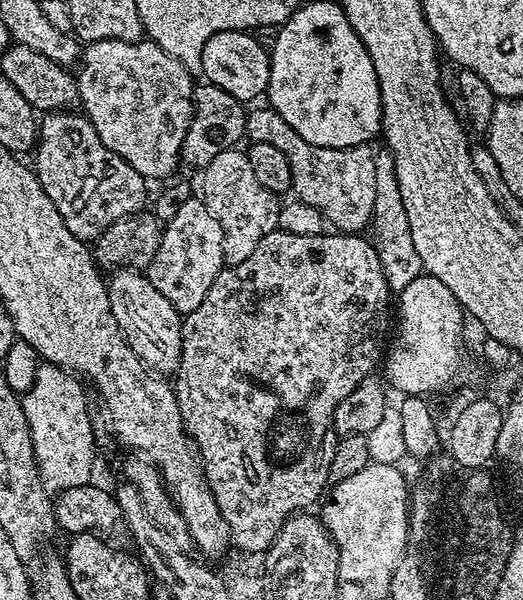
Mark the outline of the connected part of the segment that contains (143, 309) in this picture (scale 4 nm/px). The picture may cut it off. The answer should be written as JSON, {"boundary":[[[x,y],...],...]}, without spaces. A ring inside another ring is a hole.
{"boundary":[[[121,268],[107,281],[110,310],[126,342],[153,372],[175,374],[182,358],[182,313],[148,281],[143,271]]]}

